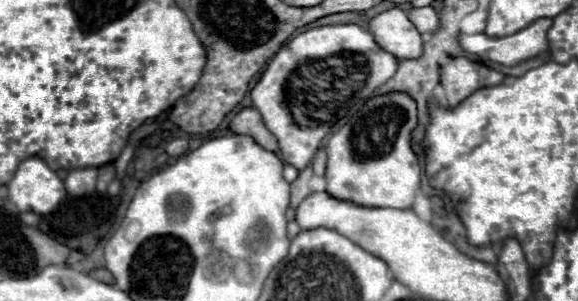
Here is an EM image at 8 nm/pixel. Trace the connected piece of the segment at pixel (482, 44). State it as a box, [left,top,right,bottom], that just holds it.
[459,19,553,65]

